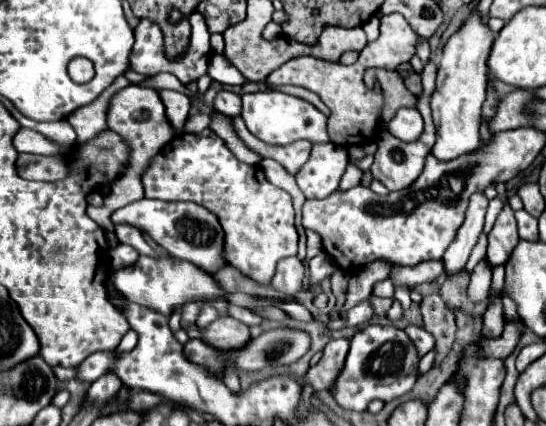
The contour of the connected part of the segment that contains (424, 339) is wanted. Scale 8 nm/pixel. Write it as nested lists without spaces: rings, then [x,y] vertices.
[[[410,325],[410,327],[406,327],[406,335],[408,335],[410,341],[414,343],[418,357],[424,357],[424,355],[434,347],[434,337],[432,337],[428,331],[424,331],[422,327]]]

